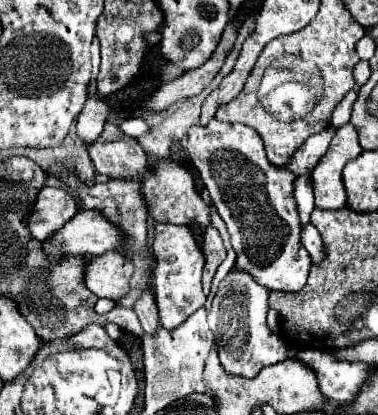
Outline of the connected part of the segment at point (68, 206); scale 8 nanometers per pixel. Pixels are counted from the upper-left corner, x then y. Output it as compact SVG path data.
M42 188L28 222L30 232L38 240L46 240L54 232L58 232L74 214L78 212L74 196L70 196L62 188Z

